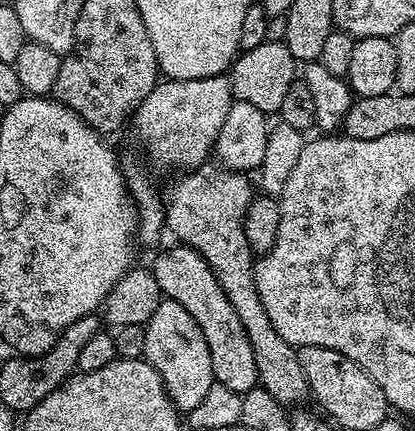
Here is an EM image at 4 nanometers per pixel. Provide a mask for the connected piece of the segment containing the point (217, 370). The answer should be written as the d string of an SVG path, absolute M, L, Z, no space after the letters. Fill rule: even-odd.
M173 244L170 250L165 250L157 259L151 263L151 269L155 280L159 280L159 288L165 298L175 300L175 304L183 304L187 312L191 312L191 317L195 319L195 324L199 324L199 332L203 332L203 340L207 340L207 348L211 348L211 368L213 369L213 381L218 382L226 388L231 388L231 392L242 395L258 385L257 369L255 368L255 352L251 352L251 340L247 340L247 328L243 328L243 323L239 316L235 316L235 308L231 308L231 300L227 292L219 284L215 272L189 246Z

